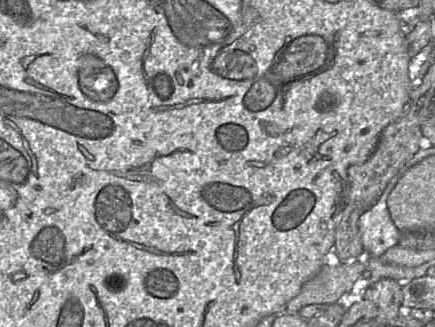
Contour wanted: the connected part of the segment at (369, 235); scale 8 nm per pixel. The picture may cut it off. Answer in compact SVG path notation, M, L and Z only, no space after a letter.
M402 167L400 172L391 179L380 199L365 210L358 219L365 256L380 257L387 249L399 243L401 232L391 219L387 198L403 173Z

